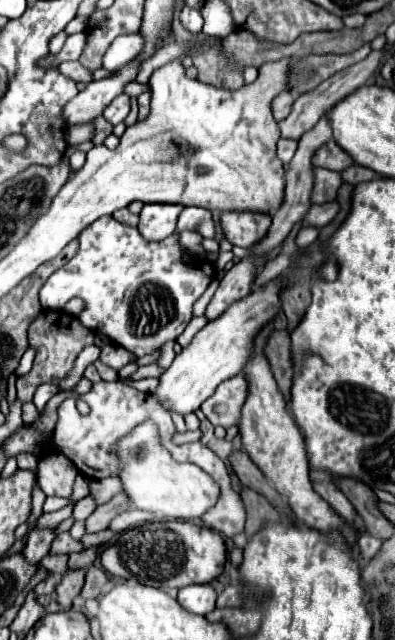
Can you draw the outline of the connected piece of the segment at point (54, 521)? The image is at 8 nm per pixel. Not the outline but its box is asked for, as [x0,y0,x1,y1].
[36,504,74,530]

